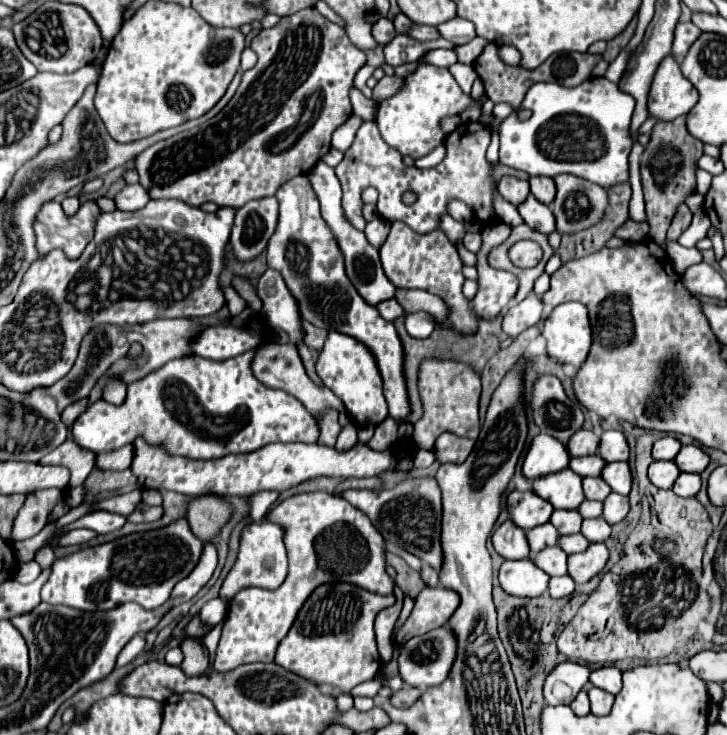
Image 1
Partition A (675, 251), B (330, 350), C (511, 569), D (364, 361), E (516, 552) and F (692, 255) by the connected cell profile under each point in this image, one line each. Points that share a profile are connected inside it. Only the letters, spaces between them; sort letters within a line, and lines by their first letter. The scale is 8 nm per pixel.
A F
B D
C
E

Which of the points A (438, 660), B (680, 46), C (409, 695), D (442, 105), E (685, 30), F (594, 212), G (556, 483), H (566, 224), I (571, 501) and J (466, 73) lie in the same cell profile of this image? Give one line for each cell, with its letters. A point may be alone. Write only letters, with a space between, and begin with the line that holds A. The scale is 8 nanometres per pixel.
A
B E
C
D
F H
G I
J

